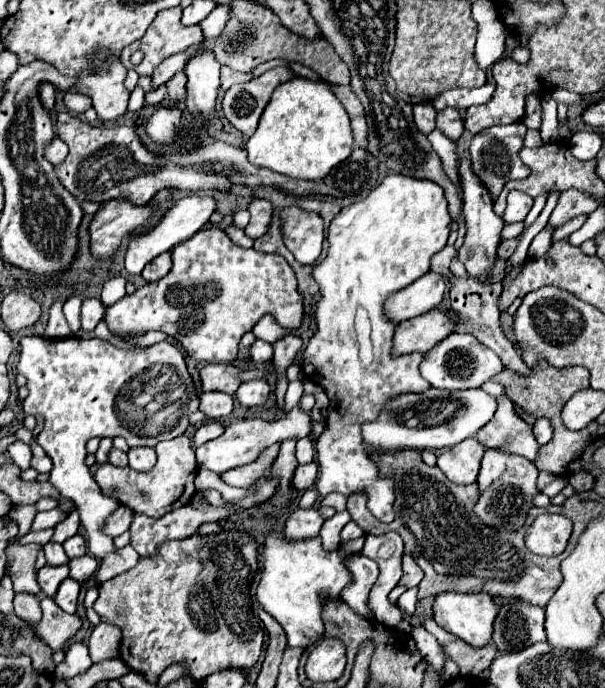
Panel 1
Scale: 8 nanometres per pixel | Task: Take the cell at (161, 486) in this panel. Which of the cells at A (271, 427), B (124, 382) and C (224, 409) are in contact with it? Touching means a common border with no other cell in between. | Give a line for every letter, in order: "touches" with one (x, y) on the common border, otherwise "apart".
A: touches (195, 457)
B: touches (100, 489)
C: apart

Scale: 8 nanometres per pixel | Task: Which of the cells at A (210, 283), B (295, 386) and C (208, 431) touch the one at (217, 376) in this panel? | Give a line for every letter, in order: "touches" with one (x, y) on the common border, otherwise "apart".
A: touches (222, 362)
B: apart
C: apart

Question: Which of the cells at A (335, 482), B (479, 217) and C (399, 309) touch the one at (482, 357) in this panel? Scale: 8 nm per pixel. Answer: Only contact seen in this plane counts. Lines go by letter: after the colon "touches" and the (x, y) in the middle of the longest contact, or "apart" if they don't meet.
A: touches (422, 375)
B: apart
C: apart

